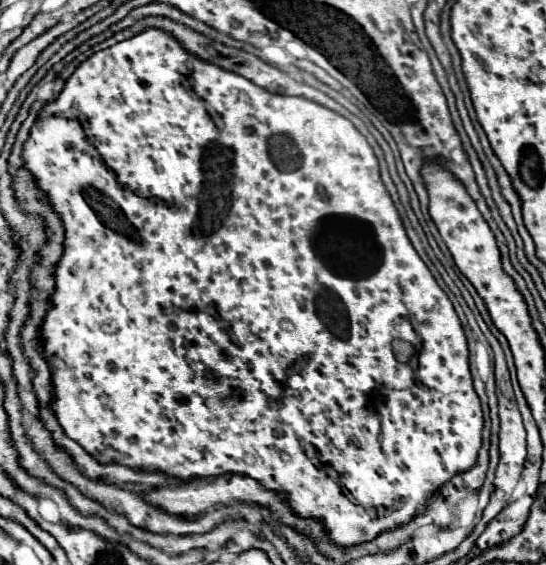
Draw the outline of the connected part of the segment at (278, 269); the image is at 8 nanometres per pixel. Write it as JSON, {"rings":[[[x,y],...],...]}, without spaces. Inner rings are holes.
{"rings":[[[146,29],[146,31],[142,31],[142,33],[140,33],[140,35],[134,35],[134,37],[132,37],[132,39],[126,39],[126,41],[122,41],[122,43],[116,43],[116,45],[114,45],[114,47],[108,47],[108,49],[104,49],[104,51],[98,51],[98,53],[94,53],[94,55],[92,55],[92,57],[88,57],[88,59],[86,59],[86,61],[84,61],[84,63],[82,63],[82,65],[80,65],[80,67],[78,67],[78,69],[76,69],[76,71],[74,71],[74,73],[72,73],[72,77],[70,77],[70,79],[68,79],[68,81],[66,81],[66,85],[64,85],[64,89],[62,89],[62,93],[60,93],[60,95],[58,95],[58,99],[56,99],[56,101],[52,101],[52,103],[48,103],[48,105],[46,105],[46,107],[44,107],[44,109],[42,109],[42,113],[40,113],[40,117],[38,117],[38,119],[36,119],[36,123],[34,123],[34,127],[32,127],[32,133],[30,133],[30,139],[28,139],[28,141],[26,141],[26,143],[24,143],[24,161],[26,161],[26,167],[28,167],[28,169],[30,169],[30,171],[32,171],[32,175],[34,175],[34,177],[36,177],[36,183],[38,183],[38,187],[42,187],[42,189],[44,189],[44,191],[46,191],[46,193],[48,193],[48,197],[50,197],[50,201],[52,201],[52,205],[54,205],[54,207],[56,207],[56,211],[58,211],[58,213],[60,213],[60,217],[62,217],[62,221],[64,221],[64,227],[66,227],[66,241],[64,241],[64,255],[62,255],[62,259],[60,259],[60,263],[58,263],[58,269],[56,269],[56,293],[54,293],[54,295],[52,295],[52,303],[54,303],[54,309],[52,309],[52,311],[50,311],[50,313],[48,313],[48,315],[46,315],[46,321],[44,321],[44,337],[46,337],[46,345],[44,345],[44,351],[46,351],[46,355],[48,355],[48,363],[50,363],[50,369],[52,369],[52,377],[54,377],[54,389],[56,389],[56,399],[54,399],[54,405],[52,405],[52,407],[54,407],[54,411],[56,411],[56,417],[58,417],[58,421],[60,421],[60,425],[62,425],[62,427],[64,427],[64,431],[66,431],[66,433],[68,433],[68,437],[72,437],[72,439],[74,439],[74,441],[78,441],[78,443],[80,443],[80,445],[82,445],[82,447],[84,447],[84,449],[86,449],[86,451],[88,451],[88,453],[92,453],[92,455],[94,455],[94,457],[96,457],[96,459],[98,459],[98,461],[100,461],[100,463],[120,463],[120,465],[128,465],[128,467],[134,467],[134,469],[148,469],[148,471],[166,471],[166,473],[170,473],[170,475],[174,475],[174,477],[178,477],[178,479],[182,479],[182,481],[188,481],[188,479],[192,479],[192,477],[208,477],[208,475],[222,475],[222,473],[238,473],[238,475],[250,475],[250,477],[254,477],[254,479],[258,479],[258,481],[260,481],[260,483],[262,483],[262,485],[264,485],[264,487],[268,487],[268,489],[274,489],[274,491],[284,491],[284,493],[286,493],[286,495],[288,495],[288,501],[290,501],[290,507],[292,507],[292,509],[294,509],[294,513],[298,513],[298,515],[300,515],[300,517],[310,517],[310,515],[312,515],[312,517],[320,517],[320,519],[322,519],[322,521],[324,521],[324,525],[326,525],[326,529],[328,529],[328,533],[330,533],[330,537],[332,537],[332,541],[334,541],[334,543],[338,543],[338,545],[354,545],[354,543],[362,543],[362,541],[368,541],[368,539],[374,539],[374,537],[376,537],[376,535],[378,535],[378,533],[382,533],[382,531],[386,531],[386,529],[392,529],[392,527],[396,527],[396,525],[402,525],[402,523],[408,523],[408,521],[410,521],[410,519],[412,519],[412,517],[414,517],[414,515],[416,515],[416,513],[418,513],[418,509],[420,509],[420,507],[424,507],[424,505],[426,505],[426,501],[428,501],[428,499],[430,499],[430,495],[432,495],[432,493],[434,493],[434,491],[436,491],[436,489],[438,489],[438,487],[440,487],[440,485],[444,485],[444,483],[446,483],[446,481],[448,481],[448,479],[450,479],[450,477],[454,477],[454,475],[456,475],[456,473],[462,473],[462,471],[466,471],[466,469],[470,469],[470,467],[472,467],[472,465],[474,465],[474,463],[476,463],[476,455],[478,455],[478,449],[480,449],[480,445],[482,445],[482,437],[480,437],[480,431],[482,431],[482,425],[484,425],[484,419],[482,419],[482,409],[480,409],[480,399],[478,399],[478,395],[476,395],[476,391],[474,391],[474,387],[472,387],[472,375],[470,375],[470,365],[468,365],[468,345],[466,345],[466,335],[464,335],[464,329],[462,329],[462,325],[460,325],[460,319],[458,319],[458,315],[456,315],[456,311],[454,311],[454,307],[452,307],[452,303],[450,303],[450,299],[448,299],[448,295],[446,295],[446,293],[444,293],[444,291],[442,291],[442,289],[440,289],[440,285],[438,285],[438,283],[436,283],[436,279],[434,279],[434,277],[432,277],[432,273],[430,273],[430,269],[428,269],[428,267],[426,267],[426,263],[424,263],[424,261],[422,261],[422,259],[420,259],[420,255],[418,255],[418,253],[416,253],[416,249],[414,249],[414,247],[412,247],[412,243],[410,243],[410,239],[408,239],[408,235],[406,235],[406,229],[404,229],[404,225],[402,225],[402,219],[400,219],[400,215],[398,215],[398,211],[396,211],[396,207],[394,207],[394,203],[392,203],[392,197],[390,197],[390,193],[388,193],[388,191],[386,191],[386,187],[384,187],[384,183],[382,183],[382,179],[380,179],[380,167],[378,167],[378,159],[376,159],[376,155],[374,155],[374,151],[372,151],[372,147],[370,147],[370,145],[368,145],[368,141],[366,141],[366,139],[364,139],[364,135],[362,135],[362,133],[360,133],[360,131],[358,131],[358,129],[356,129],[356,127],[354,127],[354,125],[352,125],[352,123],[350,123],[350,121],[348,121],[348,119],[346,119],[346,117],[342,117],[342,115],[338,115],[338,113],[336,113],[336,111],[330,111],[330,109],[326,109],[326,107],[322,107],[322,105],[318,105],[318,103],[314,103],[314,101],[308,101],[308,99],[302,99],[302,97],[286,97],[286,95],[274,95],[274,93],[268,93],[268,91],[264,91],[264,89],[262,89],[262,87],[258,87],[258,85],[254,85],[254,83],[252,83],[252,81],[248,81],[248,79],[244,79],[244,77],[240,77],[240,75],[236,75],[236,73],[230,73],[230,71],[224,71],[224,69],[220,69],[220,67],[216,67],[216,65],[212,65],[212,63],[206,63],[206,61],[202,61],[202,59],[198,59],[198,57],[192,57],[192,55],[190,55],[190,53],[186,53],[186,51],[184,51],[184,49],[182,49],[182,47],[180,47],[180,43],[176,43],[176,39],[172,39],[172,37],[170,37],[170,35],[166,35],[166,33],[164,33],[164,31],[160,31],[160,29]],[[210,305],[212,305],[212,307],[214,307],[214,309],[216,309],[216,313],[218,313],[218,315],[220,315],[220,317],[222,317],[222,319],[224,319],[224,321],[228,321],[228,323],[230,323],[230,327],[232,327],[232,331],[234,331],[234,333],[236,333],[236,341],[238,341],[238,343],[234,343],[234,341],[232,341],[232,339],[230,339],[230,334],[229,334],[229,332],[228,332],[228,331],[226,331],[226,329],[222,329],[222,327],[220,327],[220,325],[218,325],[218,321],[216,321],[216,318],[215,318],[215,317],[213,317],[213,316],[212,316],[212,315],[204,315],[204,311],[188,311],[188,309],[208,309],[208,307],[210,307]],[[396,339],[402,339],[402,341],[408,341],[408,343],[410,343],[410,345],[412,345],[412,347],[414,347],[414,353],[412,353],[412,357],[410,357],[410,359],[408,359],[408,361],[404,361],[404,363],[402,363],[402,361],[398,361],[398,359],[396,359],[396,355],[394,355],[394,347],[392,347],[392,343],[394,343],[394,341],[396,341]],[[312,451],[316,451],[316,455],[318,455],[318,459],[320,459],[320,461],[324,461],[324,463],[330,463],[330,465],[332,465],[332,467],[334,467],[334,469],[336,469],[336,471],[338,471],[338,473],[340,473],[340,477],[342,477],[342,485],[344,485],[344,487],[346,487],[346,489],[348,489],[348,491],[350,491],[350,493],[352,493],[352,495],[354,495],[354,497],[356,497],[356,505],[354,505],[354,503],[352,503],[352,501],[350,501],[350,499],[348,499],[348,497],[344,497],[344,493],[342,493],[342,485],[340,485],[340,481],[338,481],[338,479],[334,479],[334,477],[330,477],[330,475],[328,475],[328,473],[326,473],[326,471],[322,471],[322,469],[320,469],[320,467],[316,467],[316,463],[314,463],[314,461],[312,461],[312,459],[310,459],[310,453],[312,453]]]}

